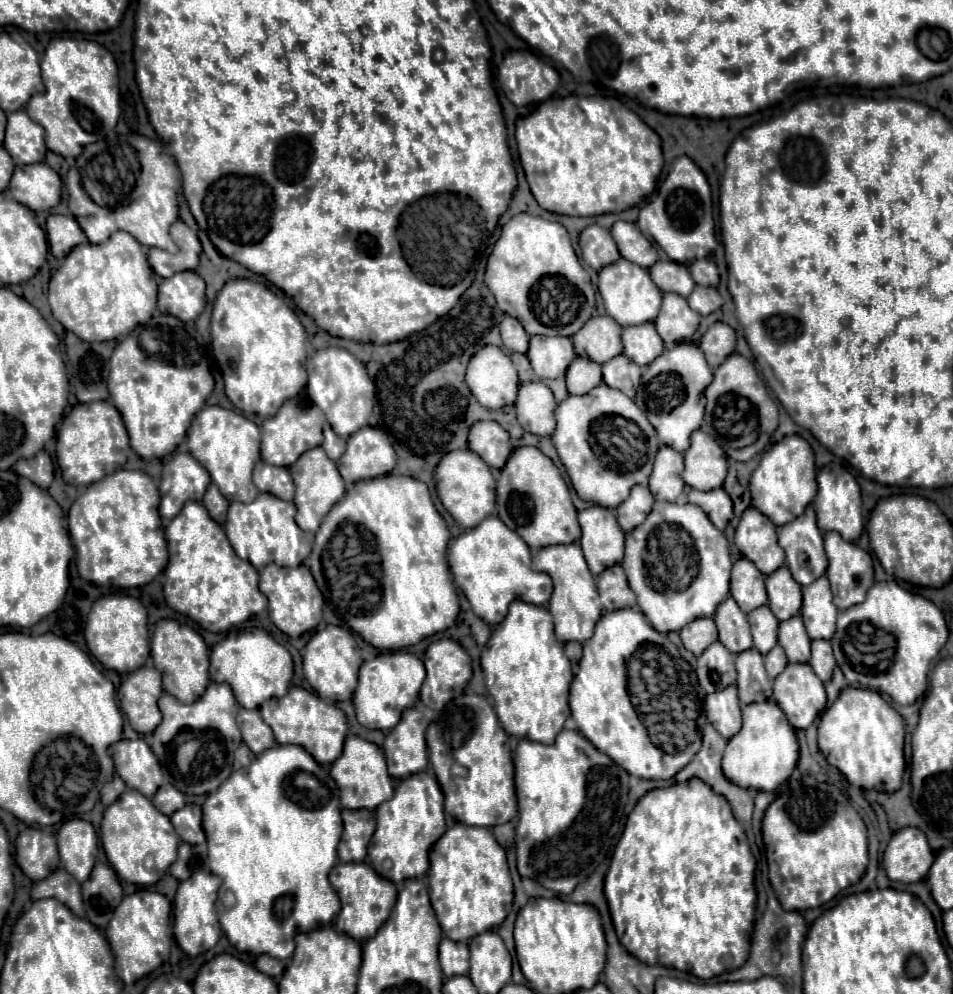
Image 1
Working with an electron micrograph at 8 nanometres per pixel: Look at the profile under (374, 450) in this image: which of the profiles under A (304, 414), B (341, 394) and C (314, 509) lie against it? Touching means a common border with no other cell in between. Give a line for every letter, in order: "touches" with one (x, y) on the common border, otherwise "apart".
A: apart
B: touches (356, 431)
C: touches (339, 472)

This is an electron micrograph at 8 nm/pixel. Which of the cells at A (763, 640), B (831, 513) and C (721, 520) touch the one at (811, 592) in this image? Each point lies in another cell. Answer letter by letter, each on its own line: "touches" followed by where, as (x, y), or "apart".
A: apart
B: apart
C: apart

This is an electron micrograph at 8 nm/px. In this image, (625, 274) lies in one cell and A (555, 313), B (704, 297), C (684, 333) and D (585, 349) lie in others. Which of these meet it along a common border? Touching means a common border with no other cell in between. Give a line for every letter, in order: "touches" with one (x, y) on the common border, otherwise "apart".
A: touches (596, 290)
B: apart
C: touches (659, 308)
D: touches (613, 319)

